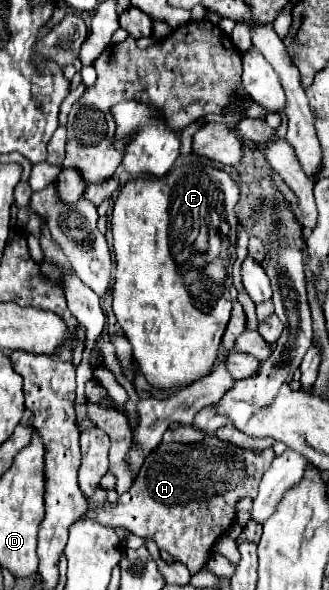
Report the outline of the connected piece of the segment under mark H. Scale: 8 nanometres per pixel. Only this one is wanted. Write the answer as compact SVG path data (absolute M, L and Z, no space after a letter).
M205 436L201 442L195 444L159 444L155 450L149 452L133 482L133 488L119 498L117 506L113 508L109 502L99 510L89 506L87 516L99 520L105 526L121 526L137 536L151 538L159 546L159 550L167 550L177 562L183 562L189 568L189 572L195 574L209 560L215 540L223 536L233 524L235 502L239 498L257 498L259 482L265 470L271 466L273 458L273 448L261 452L241 450L229 442L221 442L217 436Z

